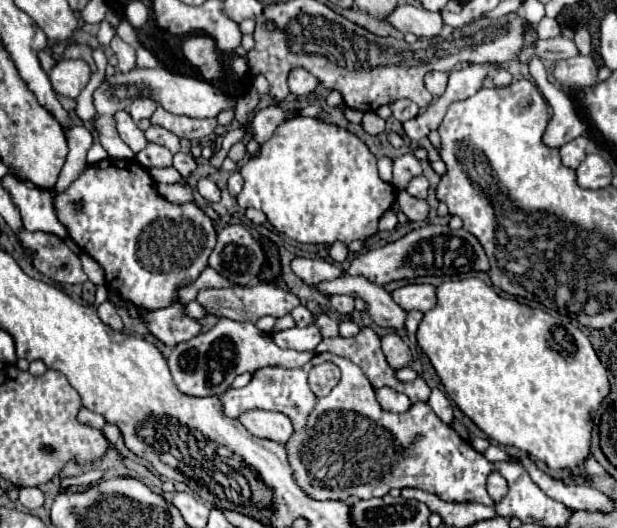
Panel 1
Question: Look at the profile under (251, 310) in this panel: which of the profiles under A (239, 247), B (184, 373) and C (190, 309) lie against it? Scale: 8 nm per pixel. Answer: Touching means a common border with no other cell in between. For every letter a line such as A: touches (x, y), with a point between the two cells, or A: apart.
A: touches (247, 285)
B: touches (236, 320)
C: touches (202, 306)

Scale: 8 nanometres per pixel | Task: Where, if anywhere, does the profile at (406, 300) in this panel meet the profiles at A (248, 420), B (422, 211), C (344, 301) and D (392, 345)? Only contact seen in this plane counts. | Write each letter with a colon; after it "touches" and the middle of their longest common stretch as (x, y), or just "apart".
A: apart
B: apart
C: apart
D: apart

